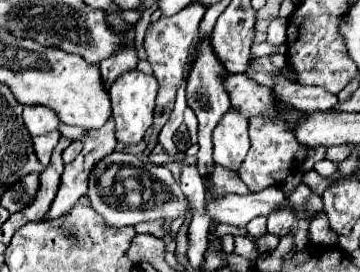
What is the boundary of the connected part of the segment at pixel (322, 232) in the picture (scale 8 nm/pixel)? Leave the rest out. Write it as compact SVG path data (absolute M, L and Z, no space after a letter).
M325 213L315 217L315 221L311 221L309 237L311 237L311 241L315 245L321 245L321 247L333 247L333 245L337 245L337 233L329 227L329 221L327 221Z

